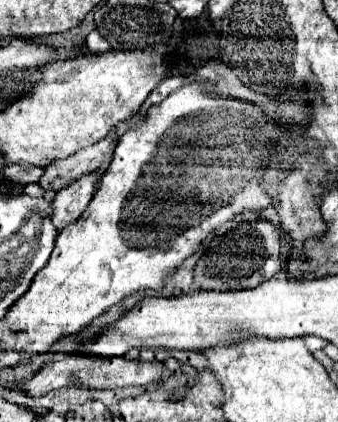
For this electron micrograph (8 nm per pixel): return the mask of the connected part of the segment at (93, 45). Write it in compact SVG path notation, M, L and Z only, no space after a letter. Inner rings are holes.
M94 29L88 37L86 37L86 49L90 51L90 53L104 53L104 51L108 51L110 49L110 45L98 35L98 31Z

